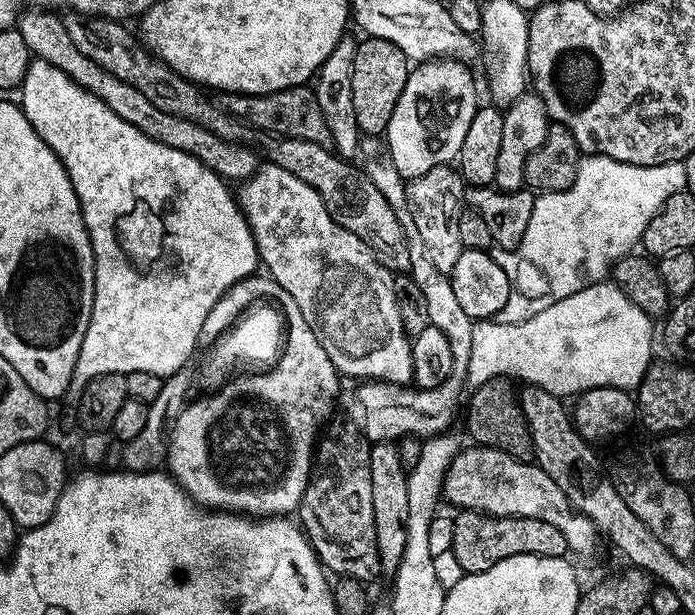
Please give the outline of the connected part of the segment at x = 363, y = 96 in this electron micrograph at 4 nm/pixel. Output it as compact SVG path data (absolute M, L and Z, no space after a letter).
M364 38L357 43L354 54L354 78L350 82L354 86L354 118L358 118L358 126L365 137L383 137L390 126L390 117L394 115L394 106L398 106L398 98L402 98L402 90L406 86L406 78L410 71L410 61L394 42L386 42L382 38Z

